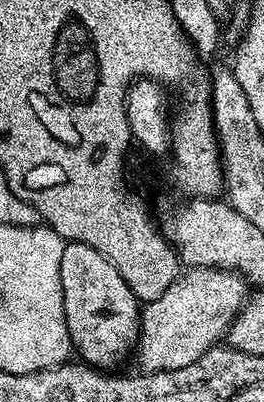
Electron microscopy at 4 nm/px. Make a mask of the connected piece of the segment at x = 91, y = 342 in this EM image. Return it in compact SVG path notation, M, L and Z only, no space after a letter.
M67 242L64 256L60 256L60 284L64 292L64 316L70 333L70 345L87 366L106 372L117 362L126 358L126 353L135 349L140 337L140 303L138 297L124 284L124 276L96 248L83 242Z

